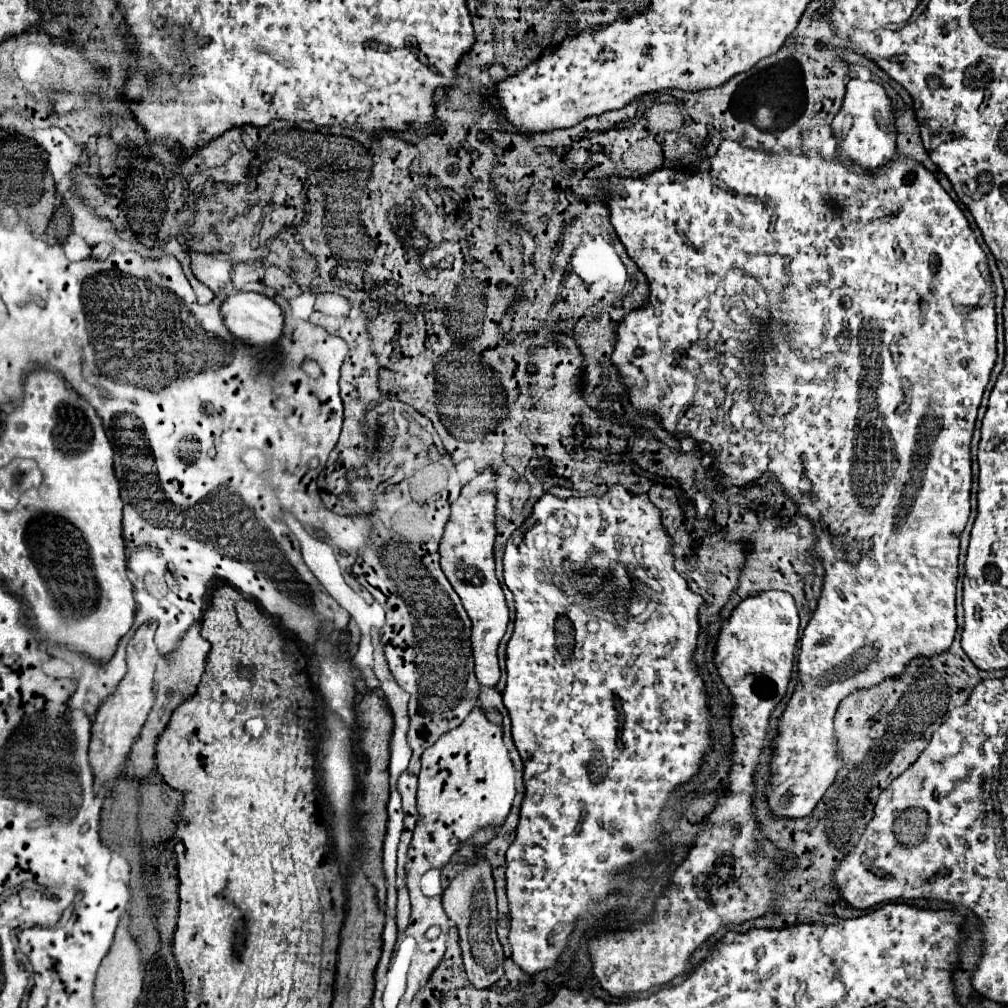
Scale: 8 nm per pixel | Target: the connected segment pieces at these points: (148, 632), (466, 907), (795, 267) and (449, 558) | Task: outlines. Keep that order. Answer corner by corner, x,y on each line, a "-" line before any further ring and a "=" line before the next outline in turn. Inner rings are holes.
155,622
141,624
137,628
137,632
133,634
133,638
127,644
127,674
115,686
113,694
101,704
101,708
95,714
95,722
91,726
89,762
95,772
97,790
121,774
121,768
131,750
131,744
137,738
137,732
141,730
141,724
145,722
149,708
153,706
153,700
155,700
153,676
155,676
155,670
157,670
157,664
161,658
161,654
157,652
157,646
153,642
155,628
157,628
=
479,860
471,868
457,874
451,886
443,892
443,908
447,916
457,924
461,938
461,952
465,962
465,972
471,984
477,990
491,988
503,976
503,950
497,940
497,906
495,906
495,888
489,864
=
725,140
725,142
723,142
723,144
721,144
721,146
719,146
719,152
717,152
717,156
715,156
715,158
701,158
701,160
699,160
699,162
697,162
697,160
691,160
691,162
689,162
689,164
685,164
685,166
677,166
677,168
673,168
673,166
665,166
665,168
661,168
661,170
657,170
657,172
653,172
653,174
647,174
647,176
639,176
639,178
619,178
619,176
611,176
611,180
609,180
609,186
607,186
607,192
609,192
609,200
607,200
607,206
609,206
609,210
611,210
611,224
613,224
613,228
615,228
615,232
617,232
617,236
619,236
619,240
621,240
621,242
623,242
623,246
625,246
625,248
627,248
627,254
629,254
629,256
631,256
631,258
633,258
633,260
635,260
635,264
637,264
637,266
639,266
639,268
641,268
641,272
643,272
643,274
645,274
645,276
647,276
647,278
649,278
649,286
651,286
651,298
649,298
649,304
647,304
647,306
645,306
645,308
643,308
643,310
637,310
637,312
635,312
635,314
629,314
629,316
627,316
627,318
625,318
625,320
623,320
623,322
621,322
621,324
619,324
619,326
617,326
617,348
615,348
615,350
613,350
613,364
615,364
615,366
617,366
617,370
619,370
619,372
621,372
621,376
623,376
623,382
625,382
625,384
627,384
627,388
629,388
629,394
631,394
631,402
633,402
633,406
635,406
635,408
637,408
637,410
641,410
641,412
643,412
643,410
649,410
649,412
655,412
655,414
659,414
659,418
661,418
661,424
663,424
663,428
665,428
665,430
667,430
667,432
671,432
671,434
675,434
675,436
687,436
687,438
693,438
693,440
695,440
695,442
697,442
697,444
703,444
703,442
707,442
707,444
711,444
711,448
713,448
713,450
715,450
715,466
717,466
717,468
719,468
719,472
721,472
721,474
725,474
725,480
722,480
722,481
721,481
721,486
725,486
725,488
729,488
729,487
731,487
731,486
736,486
736,487
738,487
738,488
743,488
743,486
747,486
747,484
751,484
751,482
757,482
757,480
759,480
759,478
761,478
761,476
773,476
773,478
777,478
777,480
779,480
779,482
781,482
781,486
783,486
783,490
785,490
785,492
787,492
787,496
791,496
791,498
793,498
793,502
797,502
797,504
799,504
799,510
801,510
801,512
803,512
803,514
805,514
805,516
809,516
809,518
811,518
811,520
813,520
813,524
815,524
815,528
817,528
817,536
819,536
819,544
817,544
817,554
819,554
819,558
821,558
821,560
823,560
823,566
825,566
825,580
823,580
823,592
821,592
821,600
819,600
819,608
817,608
817,612
815,612
815,614
813,614
813,618
811,618
811,620
809,620
809,626
807,626
807,628
805,628
805,632
803,632
803,638
801,638
801,652
799,652
799,686
797,686
797,688
795,688
795,694
793,694
793,696
791,696
791,700
789,700
789,704
787,704
787,710
785,710
785,712
783,712
783,716
781,716
781,724
779,724
779,736
777,736
777,738
775,738
775,746
773,746
773,752
775,752
775,756
773,756
773,760
771,760
771,788
767,788
767,798
769,798
769,806
771,806
771,810
773,810
773,812
775,812
775,814
777,814
777,816
783,816
783,818
803,818
803,816
807,816
807,814
811,814
811,810
813,810
813,808
815,808
815,804
817,804
817,802
819,802
819,800
821,800
821,798
823,798
823,794
825,794
825,790
827,790
827,788
829,788
829,786
831,786
831,784
833,784
833,782
835,782
835,778
837,778
837,772
839,772
839,770
841,770
841,760
839,760
839,758
837,758
837,754
839,754
839,744
837,744
837,738
835,738
835,728
833,728
833,716
835,716
835,710
837,710
837,706
839,706
839,702
841,702
841,700
843,700
843,698
845,698
845,696
847,696
847,694
849,694
849,692
853,692
853,690
857,690
857,688
869,688
869,686
873,686
873,684
879,684
879,682
881,682
881,680
883,680
883,678
887,678
887,676
899,676
899,674
903,674
903,672
905,672
905,666
907,666
907,664
909,664
909,660
913,660
913,658
915,658
915,656
919,656
919,654
921,654
921,656
923,656
923,654
925,654
925,656
933,656
933,654
939,654
939,652
943,652
943,650
947,650
947,648
949,648
949,646
951,646
951,644
953,644
953,638
955,638
955,632
957,632
957,622
955,622
955,584
957,584
957,556
959,556
959,534
961,534
961,532
963,532
963,528
965,528
965,524
967,524
967,518
969,518
969,492
971,492
971,456
969,456
969,446
971,446
971,436
973,436
973,426
975,426
975,418
977,418
977,408
979,408
979,404
981,404
981,396
983,396
983,392
985,392
985,386
987,386
987,382
989,382
989,374
991,374
991,370
993,370
993,364
995,364
995,358
997,358
997,348
995,348
995,290
993,290
993,280
991,280
991,272
989,272
989,266
987,266
987,256
985,256
985,252
983,252
983,250
981,250
981,246
979,246
979,244
977,244
977,240
975,240
975,234
973,234
973,232
971,232
971,230
969,230
969,224
967,224
967,218
965,218
965,216
963,216
963,212
961,212
961,210
959,210
959,206
957,206
957,204
955,204
955,202
953,202
953,200
951,200
951,196
949,196
949,194
947,194
947,192
945,192
945,190
943,190
943,188
941,188
941,184
939,184
939,182
937,182
937,180
935,180
935,176
933,176
933,174
931,174
931,172
929,172
929,170
925,170
925,168
923,168
923,166
921,166
921,164
919,164
919,162
915,162
915,160
911,160
911,158
903,158
903,156
901,156
901,160
897,160
897,164
891,164
891,166
889,166
889,168
885,168
885,172
877,172
877,176
861,176
861,172
855,172
855,170
853,170
853,168
847,168
847,166
841,166
841,164
825,164
825,162
823,162
823,160
817,160
817,156
805,156
805,154
801,154
801,156
795,156
795,154
763,154
763,152
757,152
757,150
749,150
749,148
743,148
743,146
739,146
739,144
735,144
735,142
729,142
729,140
-
701,316
705,316
705,318
709,318
709,320
711,320
711,322
713,322
713,328
711,328
711,332
709,332
709,334
707,334
707,336
705,336
705,348
703,348
703,346
701,346
701,342
699,342
699,320
701,320
=
493,466
485,468
477,478
463,486
459,498
451,504
451,516
445,524
445,532
441,538
439,554
441,568
459,594
471,622
471,648
475,658
475,674
481,686
495,686
499,682
501,670
497,664
497,646
509,624
509,610
505,604
503,590
495,576
495,482
497,470

